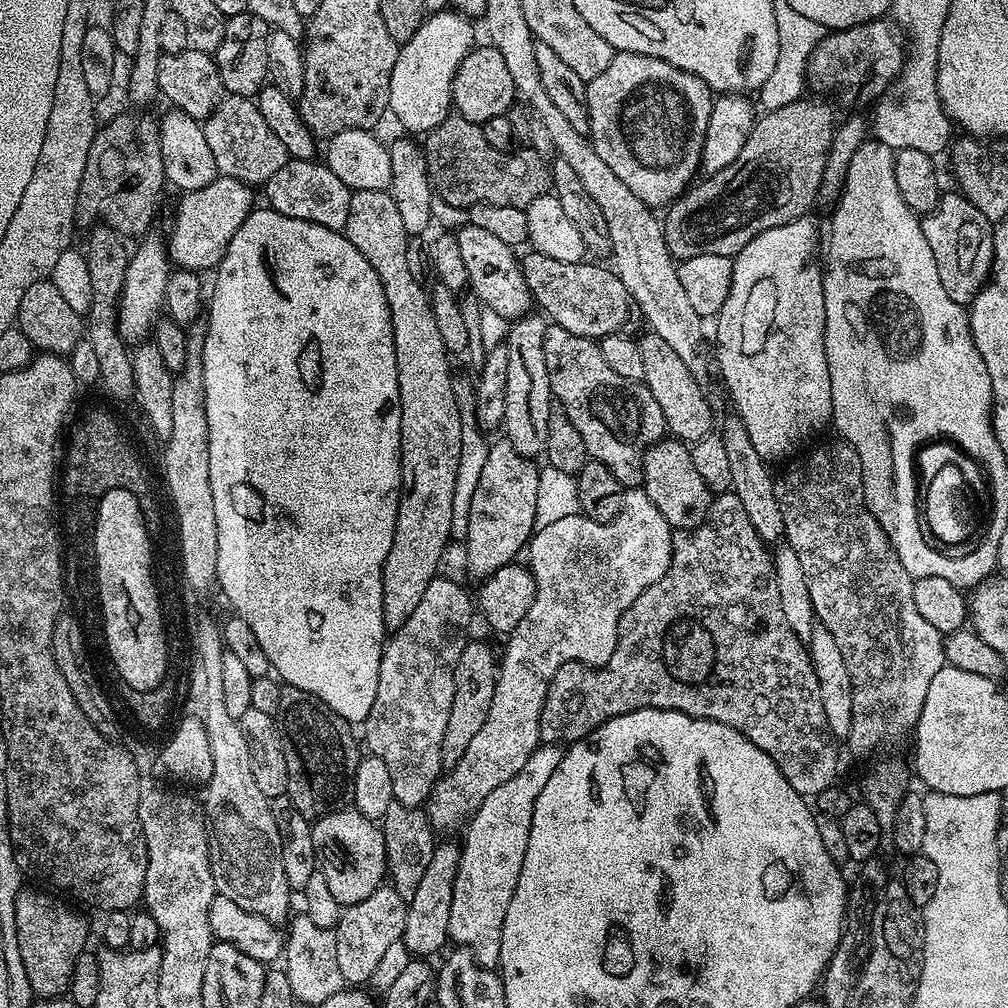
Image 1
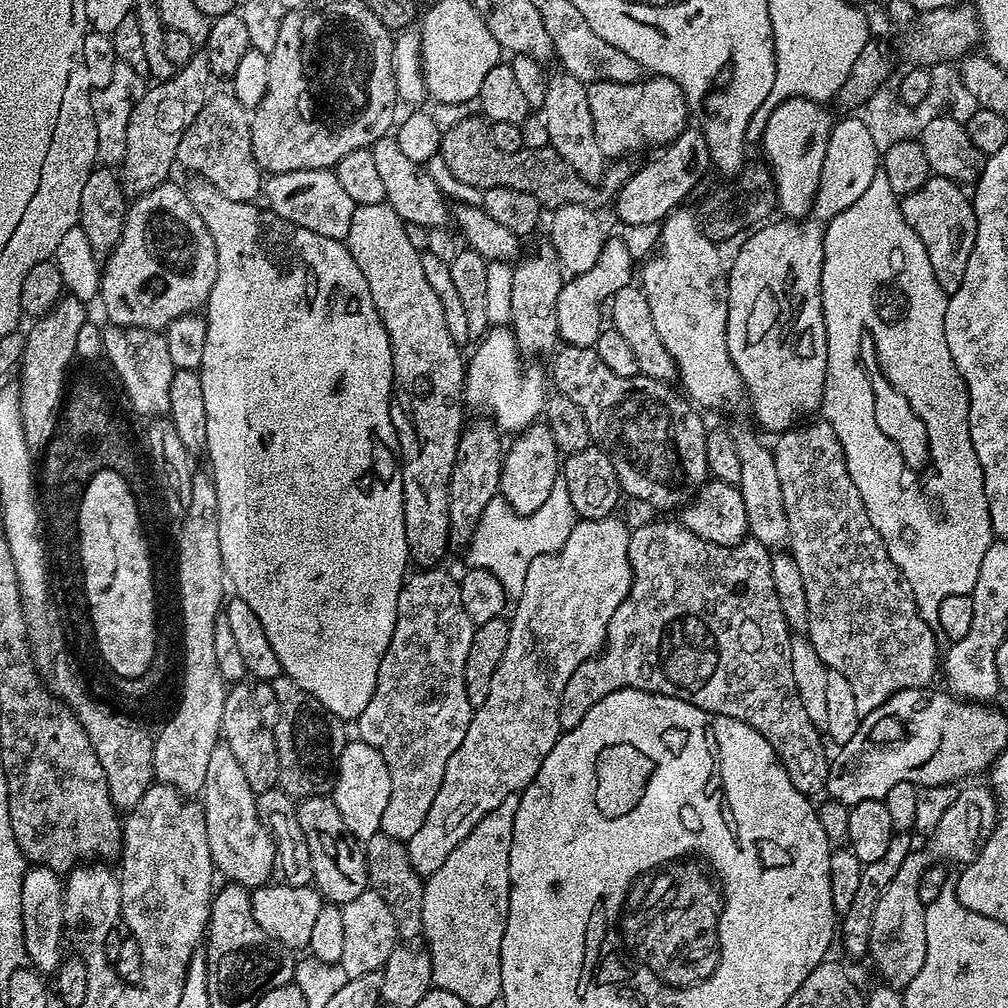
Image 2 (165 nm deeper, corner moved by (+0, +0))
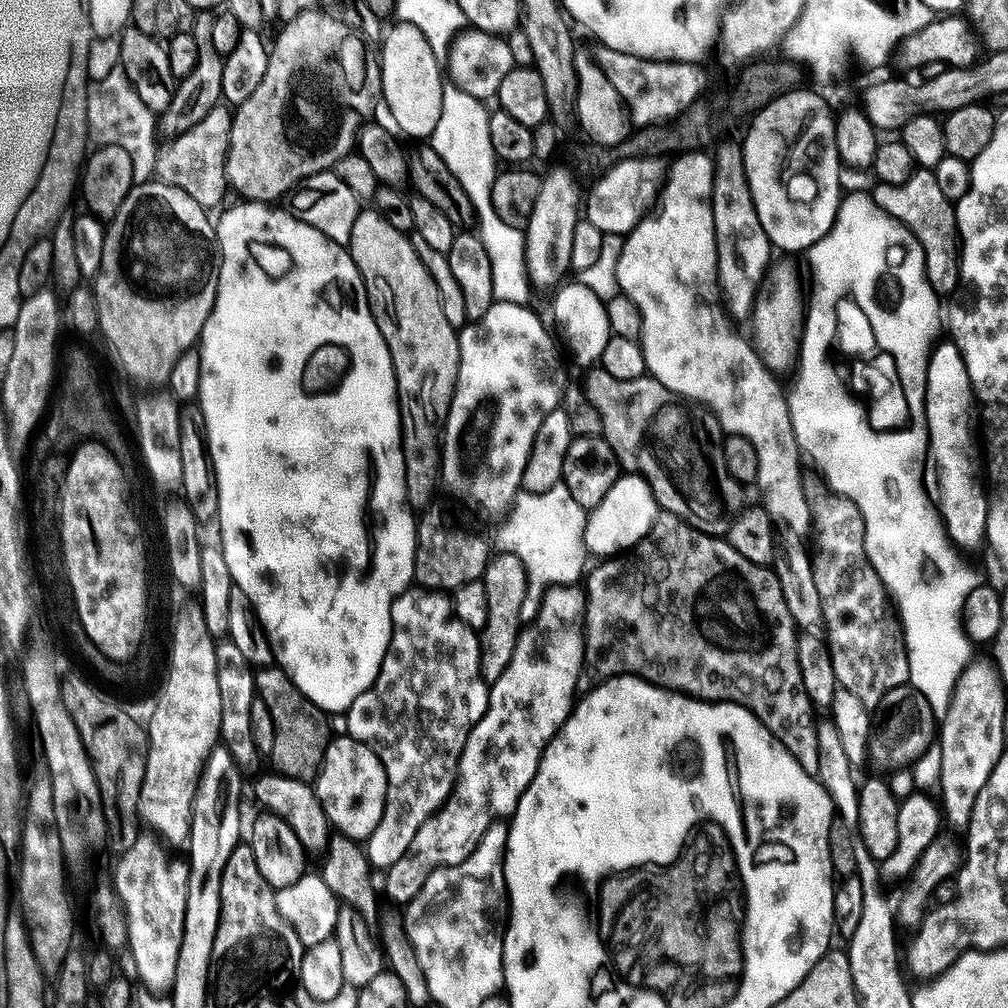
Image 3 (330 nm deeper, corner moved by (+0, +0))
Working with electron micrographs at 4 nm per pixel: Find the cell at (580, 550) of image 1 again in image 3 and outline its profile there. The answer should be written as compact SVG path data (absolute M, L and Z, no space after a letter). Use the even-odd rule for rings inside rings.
M552 586L547 589L534 623L521 631L506 670L502 670L497 680L491 681L486 714L482 714L482 718L466 738L466 746L456 767L456 781L452 792L444 805L430 818L426 818L422 826L418 826L414 842L406 846L406 854L402 854L402 858L398 858L394 866L386 869L386 892L389 892L400 906L416 899L426 878L434 869L445 868L466 859L481 834L495 820L511 817L538 770L545 746L555 738L568 715L572 713L574 697L578 692L576 683L584 668L586 596L578 589L576 586Z

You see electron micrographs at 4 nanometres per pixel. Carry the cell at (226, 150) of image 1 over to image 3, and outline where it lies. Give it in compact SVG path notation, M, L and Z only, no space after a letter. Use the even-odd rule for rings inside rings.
M217 106L202 118L190 130L171 137L168 145L159 149L156 157L155 179L161 184L182 190L194 198L205 210L212 210L215 204L223 205L224 192L228 188L226 178L226 158L230 146L230 126L232 125L232 112L227 107Z

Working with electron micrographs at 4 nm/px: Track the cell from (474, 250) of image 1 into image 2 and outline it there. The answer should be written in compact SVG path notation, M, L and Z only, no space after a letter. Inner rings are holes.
M389 134L372 143L374 163L378 175L386 190L386 202L397 212L405 224L417 224L423 228L442 228L450 220L450 204L444 201L440 193L440 184L427 171L425 165L414 162L414 158L406 158L402 149L398 147L395 135Z

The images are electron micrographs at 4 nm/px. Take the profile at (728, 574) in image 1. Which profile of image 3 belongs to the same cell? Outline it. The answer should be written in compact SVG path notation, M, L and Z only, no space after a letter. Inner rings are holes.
M665 511L657 515L654 526L631 550L623 553L619 558L608 558L597 564L600 565L593 572L591 569L586 576L588 588L586 587L586 619L584 620L584 668L576 683L577 689L587 690L612 676L640 676L660 688L668 688L671 692L683 692L684 695L692 696L696 700L737 704L750 710L760 719L762 726L766 726L766 730L770 730L770 734L774 734L774 738L778 738L778 742L782 742L782 746L786 746L786 750L794 754L802 770L806 770L809 774L814 774L818 770L818 734L816 733L818 720L817 717L812 717L814 706L809 702L806 690L802 686L802 670L798 670L796 619L786 606L786 598L782 598L782 586L771 567L742 558L742 554L734 550L734 546L729 544L727 539L702 532L697 525L689 524L681 516Z

